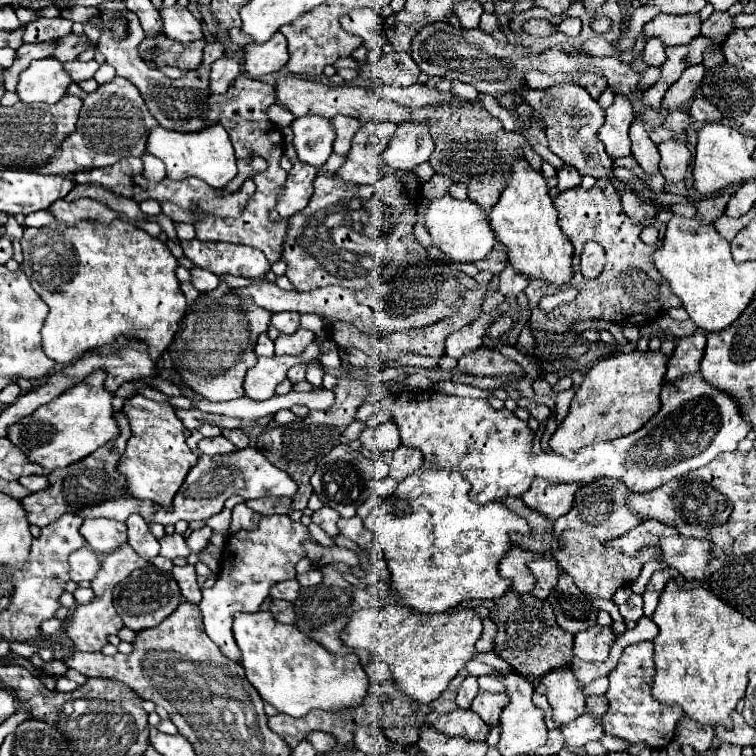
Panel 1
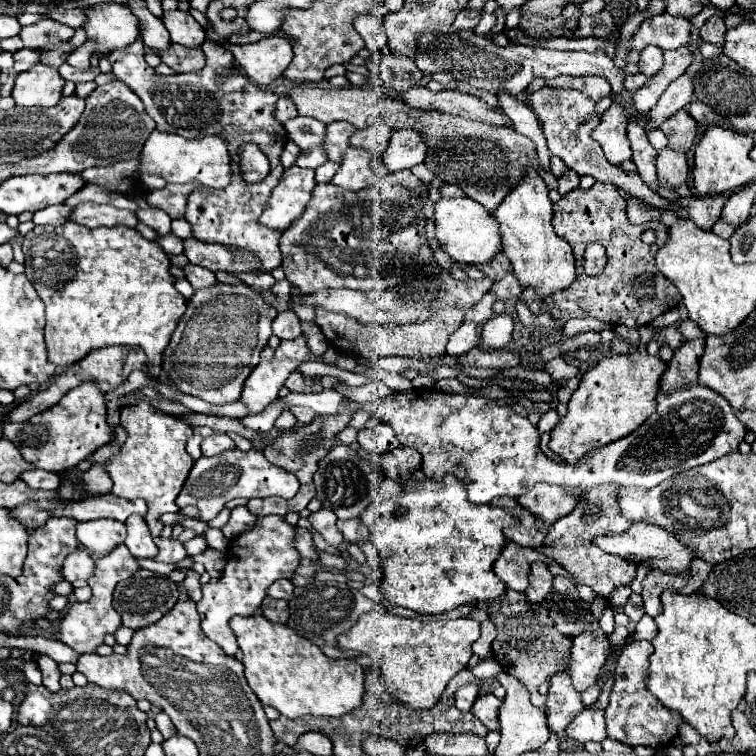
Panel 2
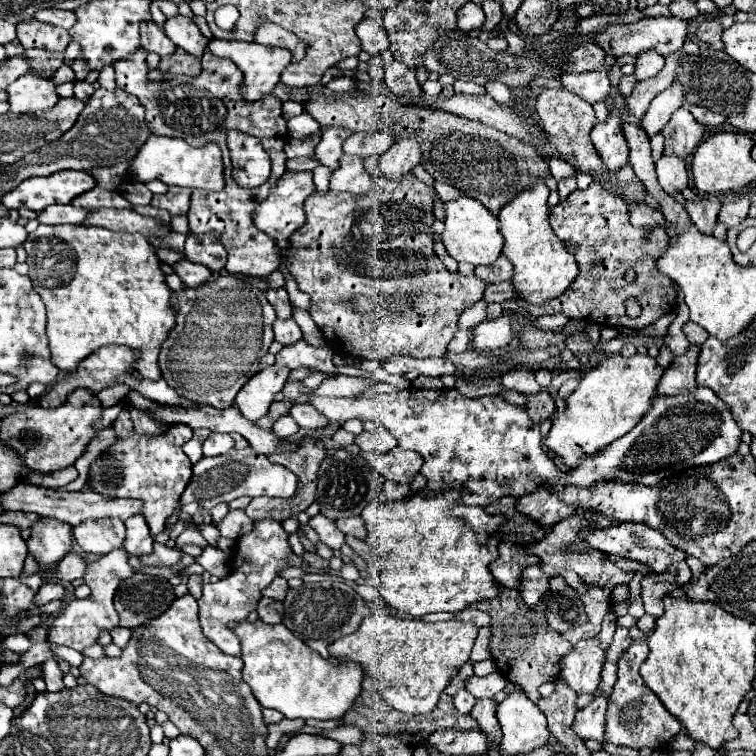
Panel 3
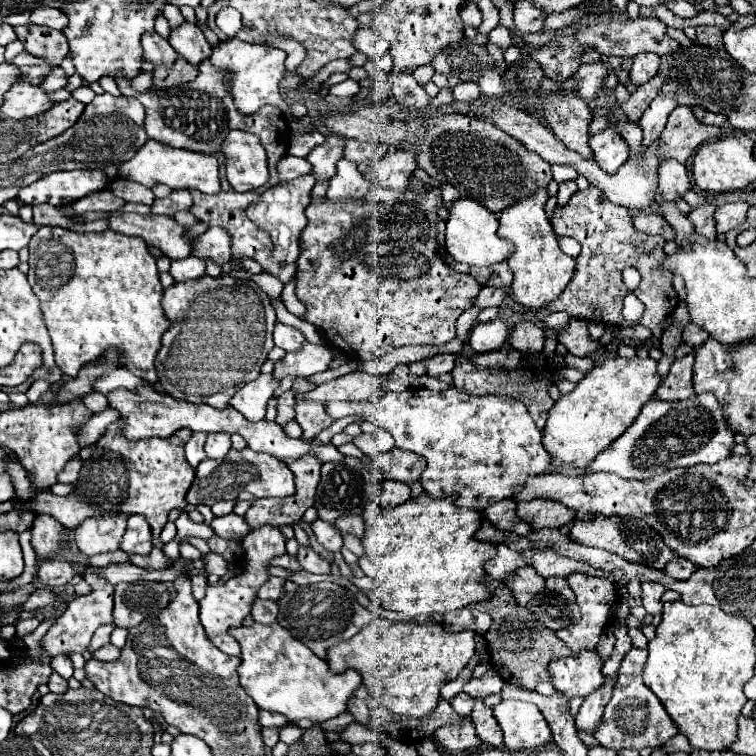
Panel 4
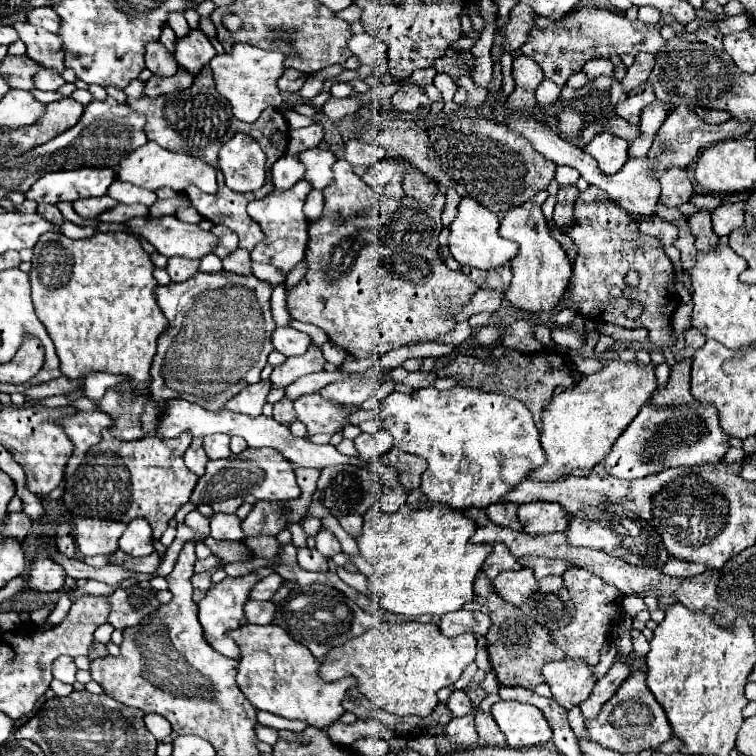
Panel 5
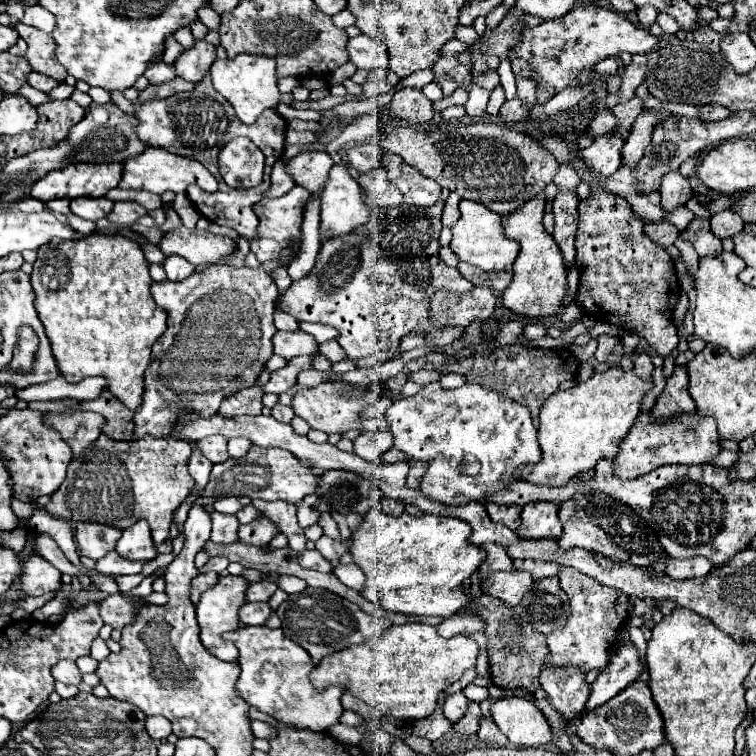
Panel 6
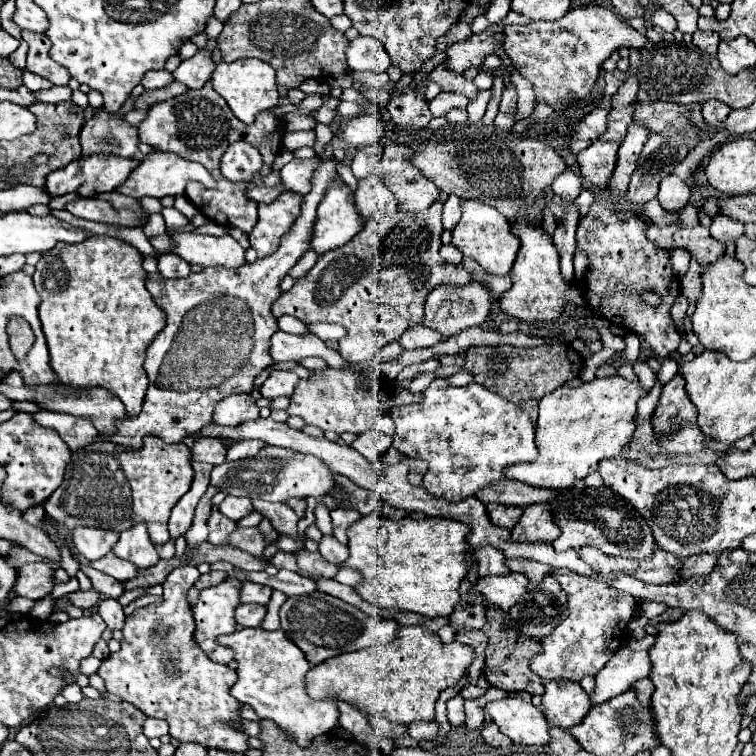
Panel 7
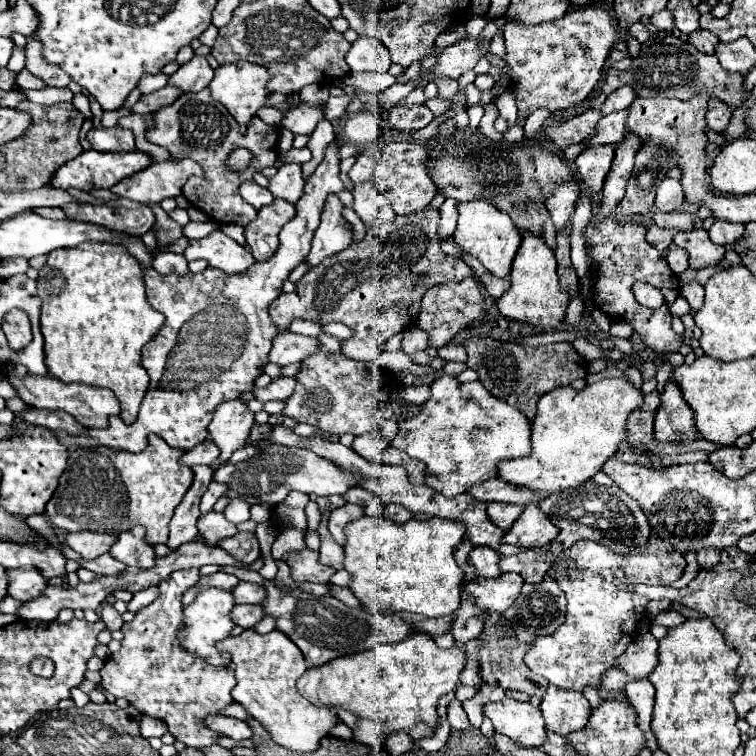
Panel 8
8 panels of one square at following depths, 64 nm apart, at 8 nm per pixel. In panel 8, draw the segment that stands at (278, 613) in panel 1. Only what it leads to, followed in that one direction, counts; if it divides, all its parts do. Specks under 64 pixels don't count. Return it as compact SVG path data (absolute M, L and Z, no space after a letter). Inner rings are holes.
M256 604L234 606L234 610L232 610L232 622L238 624L238 626L242 626L244 630L246 628L254 628L262 618L264 618L262 606L256 606Z

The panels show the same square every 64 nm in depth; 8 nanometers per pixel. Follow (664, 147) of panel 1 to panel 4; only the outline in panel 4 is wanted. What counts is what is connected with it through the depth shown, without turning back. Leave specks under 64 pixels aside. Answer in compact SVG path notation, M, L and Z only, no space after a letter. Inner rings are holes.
M664 160L658 166L658 186L666 200L678 200L690 188L686 166L678 160Z

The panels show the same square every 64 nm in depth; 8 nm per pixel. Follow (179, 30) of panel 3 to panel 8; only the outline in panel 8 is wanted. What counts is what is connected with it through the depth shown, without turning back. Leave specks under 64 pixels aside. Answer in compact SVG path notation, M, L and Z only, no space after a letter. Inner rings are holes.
M194 56L190 62L182 64L168 80L168 84L182 88L184 92L198 92L210 84L214 76L212 66L204 56Z

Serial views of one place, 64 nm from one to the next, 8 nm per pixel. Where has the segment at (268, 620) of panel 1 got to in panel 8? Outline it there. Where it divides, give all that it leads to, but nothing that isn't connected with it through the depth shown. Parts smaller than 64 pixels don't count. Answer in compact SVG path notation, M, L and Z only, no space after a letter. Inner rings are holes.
M244 630L238 636L228 636L216 644L220 652L228 652L234 662L236 686L232 690L234 702L242 704L252 718L256 718L272 738L298 754L314 752L322 736L328 736L332 726L338 724L338 716L332 708L320 708L310 704L296 688L298 678L308 670L298 646L286 638L286 634L274 630L258 634L256 630Z

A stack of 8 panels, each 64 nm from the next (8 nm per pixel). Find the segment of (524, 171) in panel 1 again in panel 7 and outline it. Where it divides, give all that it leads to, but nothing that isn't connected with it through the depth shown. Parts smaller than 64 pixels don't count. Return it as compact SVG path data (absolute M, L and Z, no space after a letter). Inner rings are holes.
M534 204L534 208L530 208L530 216L526 220L518 220L512 224L512 232L516 232L514 236L520 240L520 250L518 250L518 258L512 266L512 288L506 290L500 298L500 308L518 318L518 320L528 320L528 322L546 322L546 320L556 320L566 302L584 302L580 292L576 288L572 288L560 274L560 256L558 250L554 248L554 242L550 238L550 234L546 234L542 230L542 222L540 222L540 212L542 208L538 204Z

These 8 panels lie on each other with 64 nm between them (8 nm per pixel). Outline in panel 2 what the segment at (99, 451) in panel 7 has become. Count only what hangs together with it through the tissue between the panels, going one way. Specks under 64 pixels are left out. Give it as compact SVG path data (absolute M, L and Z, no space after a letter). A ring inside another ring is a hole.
M140 400L136 406L124 406L120 424L128 430L128 440L124 442L120 454L114 456L114 460L110 460L106 466L114 482L112 494L122 498L144 498L148 504L148 528L152 536L158 538L164 528L158 518L164 512L178 512L174 500L194 464L192 456L186 452L186 440L192 436L192 428L184 420L166 414L144 400Z

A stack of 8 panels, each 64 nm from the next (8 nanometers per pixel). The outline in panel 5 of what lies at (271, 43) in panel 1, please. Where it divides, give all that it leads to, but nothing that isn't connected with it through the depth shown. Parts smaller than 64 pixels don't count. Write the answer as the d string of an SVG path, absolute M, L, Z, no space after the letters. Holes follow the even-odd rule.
M238 42L232 46L230 52L216 54L210 60L210 68L214 72L214 82L218 86L218 92L222 92L222 96L230 100L232 112L238 120L254 122L264 108L268 108L268 106L282 108L284 106L284 100L276 86L278 78L284 72L284 54L282 52L262 50L262 48L254 48L250 44ZM284 108L282 112L284 112L284 118L288 120L288 126L290 126L292 130L294 130L294 128L302 128L302 126L314 124L312 118L304 118L304 116L300 116L298 112L294 112L294 110L290 110L290 108Z

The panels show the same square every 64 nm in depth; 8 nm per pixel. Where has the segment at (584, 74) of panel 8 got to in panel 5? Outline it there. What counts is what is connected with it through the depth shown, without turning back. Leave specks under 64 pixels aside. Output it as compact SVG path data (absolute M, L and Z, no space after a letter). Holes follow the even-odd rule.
M596 8L574 10L556 28L534 28L528 42L522 46L522 54L534 58L544 76L560 86L564 86L570 74L580 72L592 58L608 58L612 54L636 56L638 52L658 54L662 50L666 50L666 40L662 38L658 24L644 24L640 20L632 22L624 14Z

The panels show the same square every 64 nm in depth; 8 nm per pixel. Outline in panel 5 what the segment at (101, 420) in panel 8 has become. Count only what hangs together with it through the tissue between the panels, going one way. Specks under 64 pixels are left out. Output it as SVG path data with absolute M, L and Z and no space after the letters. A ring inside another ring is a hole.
M128 384L110 388L104 394L104 398L98 402L98 410L112 414L112 436L120 440L140 440L146 436L146 432L142 432L140 416L144 412L148 398L148 392L132 394L132 388Z

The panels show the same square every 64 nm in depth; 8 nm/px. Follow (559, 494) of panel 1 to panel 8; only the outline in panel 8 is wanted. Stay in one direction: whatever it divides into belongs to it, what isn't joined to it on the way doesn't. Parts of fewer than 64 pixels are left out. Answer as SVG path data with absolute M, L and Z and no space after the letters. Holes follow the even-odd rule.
M530 504L502 540L506 544L534 548L534 546L548 546L556 536L558 528L550 522L550 518L540 510L538 504Z

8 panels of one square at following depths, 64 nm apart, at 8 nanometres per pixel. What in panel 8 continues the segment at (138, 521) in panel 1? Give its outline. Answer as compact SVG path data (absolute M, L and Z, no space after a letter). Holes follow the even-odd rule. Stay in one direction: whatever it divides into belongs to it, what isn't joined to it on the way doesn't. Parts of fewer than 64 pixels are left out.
M134 526L132 530L118 534L118 540L114 542L110 554L126 566L138 568L152 568L156 560L154 548L146 544L146 530L142 526Z

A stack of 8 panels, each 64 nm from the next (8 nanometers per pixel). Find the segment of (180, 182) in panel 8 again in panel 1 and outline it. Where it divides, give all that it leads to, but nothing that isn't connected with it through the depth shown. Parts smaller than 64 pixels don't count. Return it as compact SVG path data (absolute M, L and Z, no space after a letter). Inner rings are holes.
M222 124L202 128L202 132L170 132L166 128L154 126L148 136L146 150L160 158L166 166L166 174L172 180L186 176L196 176L214 188L224 188L236 176L236 156L230 136Z

